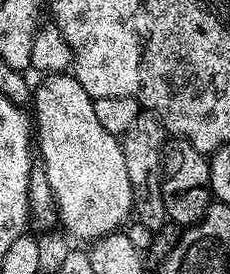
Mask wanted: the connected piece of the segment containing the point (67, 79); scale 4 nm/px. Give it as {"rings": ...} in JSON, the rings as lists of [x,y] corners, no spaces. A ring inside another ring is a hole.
{"rings":[[[74,73],[49,74],[42,81],[33,90],[33,134],[37,139],[38,157],[39,154],[43,157],[41,167],[48,176],[49,187],[58,207],[58,221],[72,239],[94,240],[114,234],[126,218],[132,217],[131,205],[135,199],[129,184],[129,172],[125,168],[122,141],[116,135],[105,132],[101,124],[97,124],[97,115],[93,112],[95,99],[89,96],[89,92],[85,92],[85,88],[81,88]]]}

